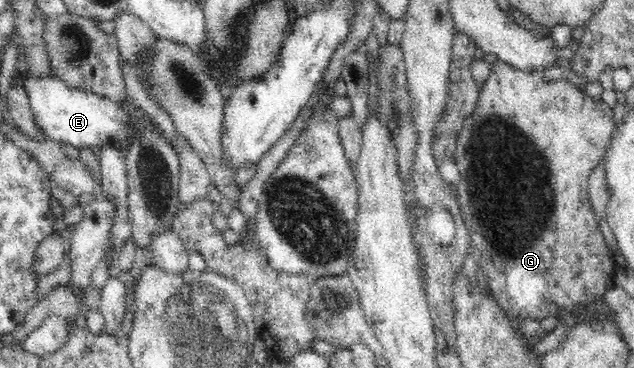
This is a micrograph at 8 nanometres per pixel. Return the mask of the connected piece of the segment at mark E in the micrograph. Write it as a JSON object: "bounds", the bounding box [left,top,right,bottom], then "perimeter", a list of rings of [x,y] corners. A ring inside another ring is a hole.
{"bounds":[21,75,129,149],"perimeter":[[[55,75],[35,76],[21,82],[21,86],[29,97],[29,108],[33,119],[45,138],[55,143],[71,144],[77,149],[101,147],[105,140],[114,140],[121,149],[125,149],[123,136],[129,132],[129,113],[121,107],[120,102],[85,92],[79,88],[71,88]]]}

